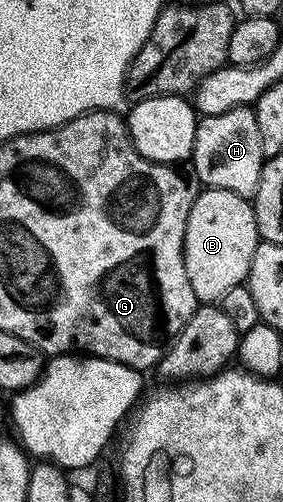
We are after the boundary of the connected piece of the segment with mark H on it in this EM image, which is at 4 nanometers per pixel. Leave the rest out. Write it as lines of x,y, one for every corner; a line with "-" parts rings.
252,108
232,109
223,115
211,115
198,120
191,166
202,181
202,186
235,191
235,195
252,199
259,187
262,164
259,123

